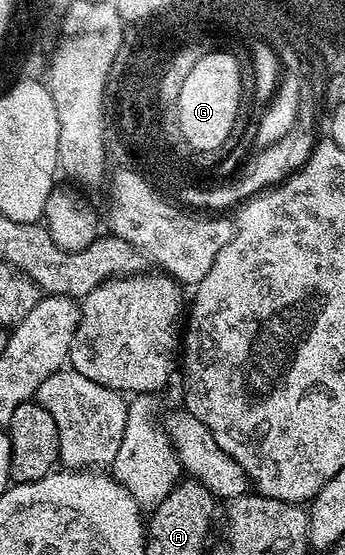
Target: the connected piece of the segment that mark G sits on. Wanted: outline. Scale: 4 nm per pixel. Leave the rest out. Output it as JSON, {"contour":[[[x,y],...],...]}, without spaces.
{"contour":[[[209,51],[197,61],[181,85],[180,133],[188,135],[197,145],[215,145],[219,149],[230,137],[239,119],[239,102],[243,99],[243,71],[239,64],[238,58]]]}

